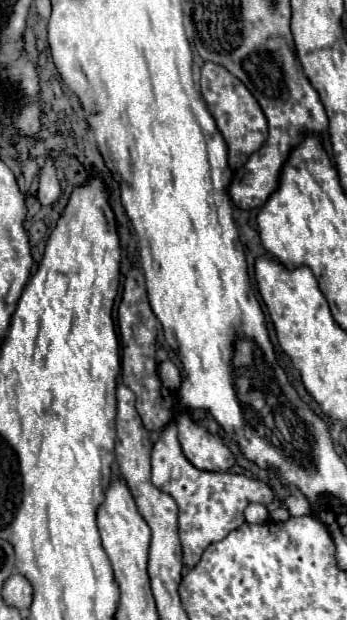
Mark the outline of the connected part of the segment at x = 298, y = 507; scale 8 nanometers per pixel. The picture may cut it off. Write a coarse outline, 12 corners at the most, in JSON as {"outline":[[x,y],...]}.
{"outline":[[289,495],[283,501],[289,515],[307,515],[311,511],[307,497]]}

